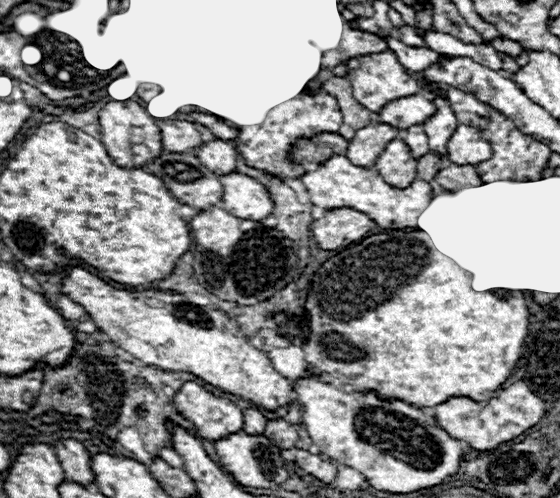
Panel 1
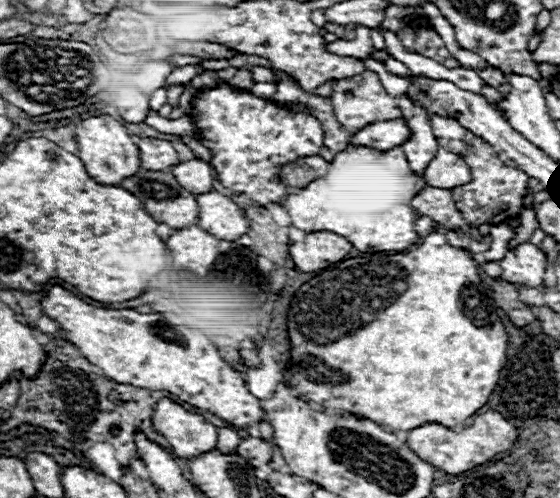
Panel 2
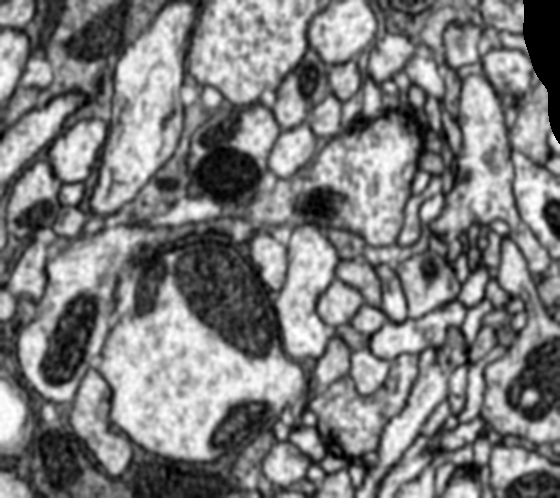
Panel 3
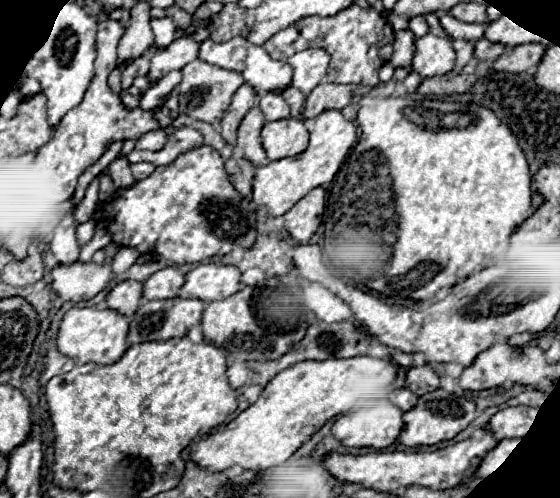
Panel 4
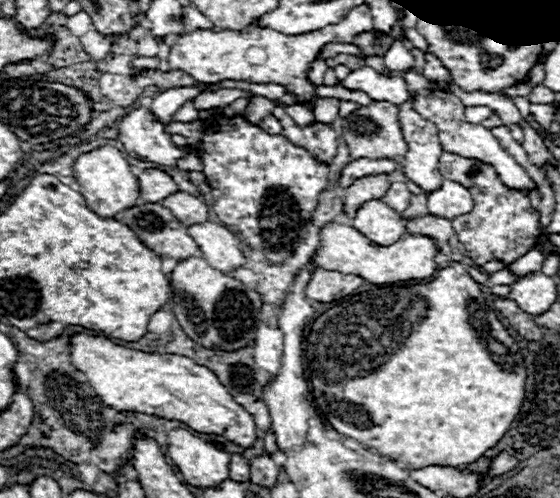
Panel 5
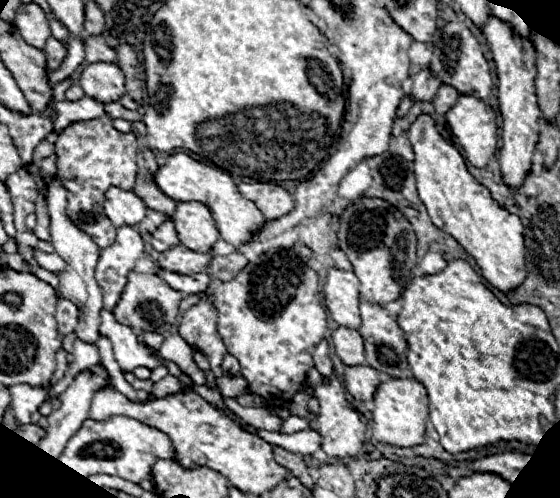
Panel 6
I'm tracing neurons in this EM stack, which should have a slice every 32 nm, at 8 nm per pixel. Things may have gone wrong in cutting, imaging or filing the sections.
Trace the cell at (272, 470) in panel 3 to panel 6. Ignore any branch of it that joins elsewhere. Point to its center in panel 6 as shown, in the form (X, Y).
(102, 80)

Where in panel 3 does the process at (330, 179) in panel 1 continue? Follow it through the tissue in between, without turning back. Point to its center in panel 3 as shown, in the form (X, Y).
(313, 262)

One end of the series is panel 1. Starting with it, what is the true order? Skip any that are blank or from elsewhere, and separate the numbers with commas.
1, 2, 3, 4, 5, 6

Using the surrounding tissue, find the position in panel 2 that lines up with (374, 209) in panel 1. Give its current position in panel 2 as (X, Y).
(352, 232)

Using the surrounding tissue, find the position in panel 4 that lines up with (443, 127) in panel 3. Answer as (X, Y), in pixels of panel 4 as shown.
(87, 195)

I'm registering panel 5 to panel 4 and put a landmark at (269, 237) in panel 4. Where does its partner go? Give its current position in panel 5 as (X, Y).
(291, 268)

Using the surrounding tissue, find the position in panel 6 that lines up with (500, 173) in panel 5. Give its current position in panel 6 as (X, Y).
(66, 200)

